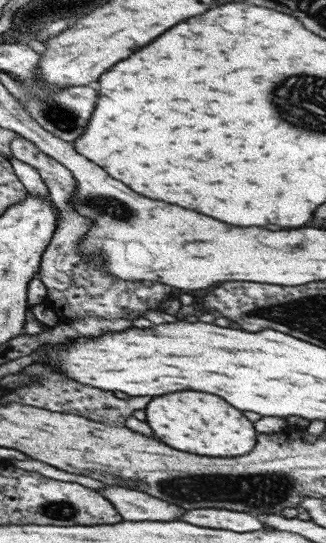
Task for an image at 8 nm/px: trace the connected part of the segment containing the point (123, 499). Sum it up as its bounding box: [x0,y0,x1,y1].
[96,485,182,520]

